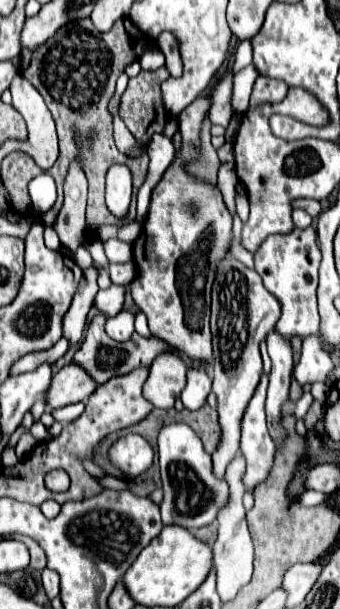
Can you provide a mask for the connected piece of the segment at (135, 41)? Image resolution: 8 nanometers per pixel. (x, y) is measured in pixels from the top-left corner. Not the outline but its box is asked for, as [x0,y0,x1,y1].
[21,17,147,233]

